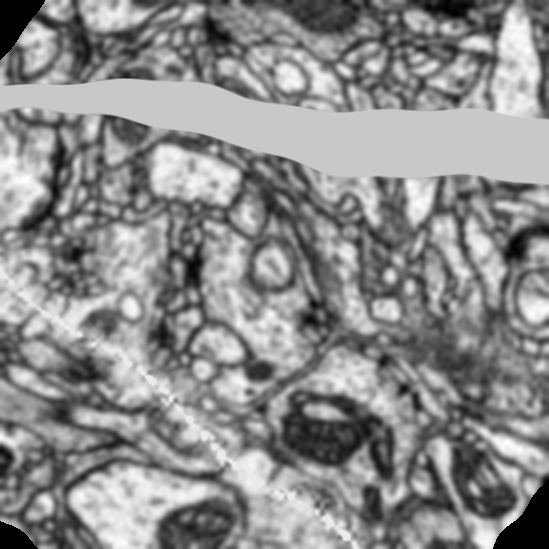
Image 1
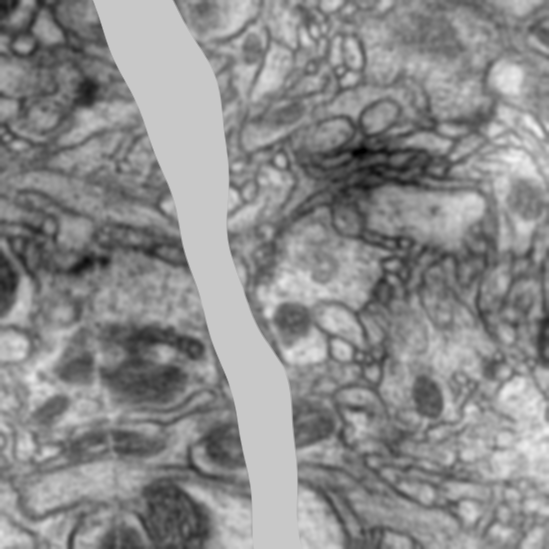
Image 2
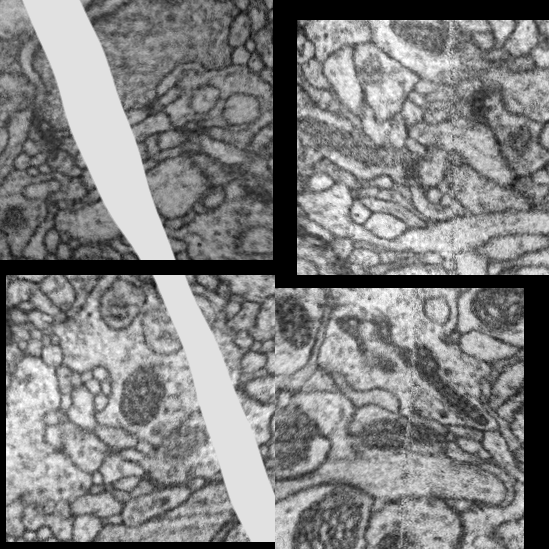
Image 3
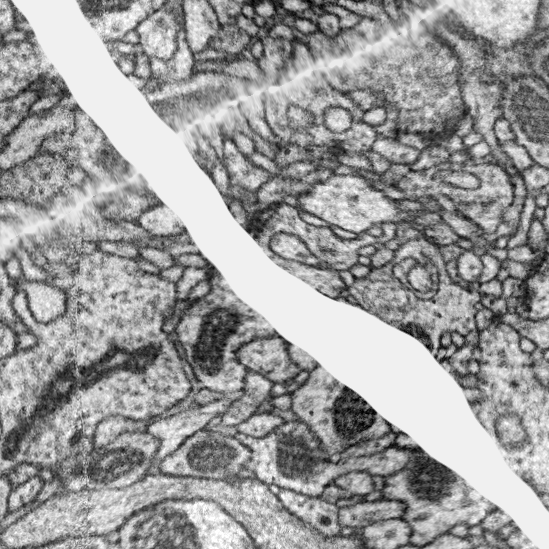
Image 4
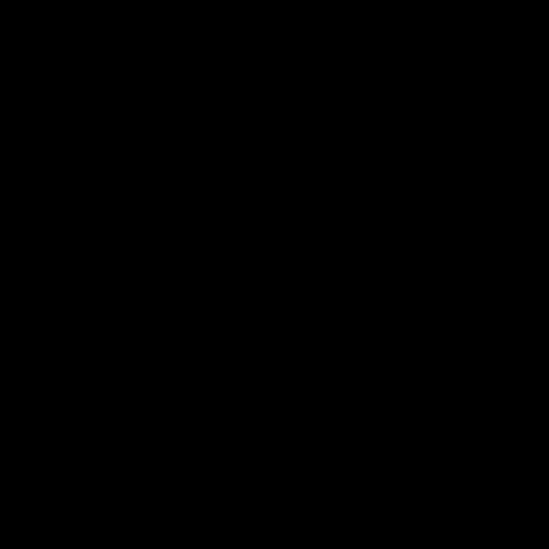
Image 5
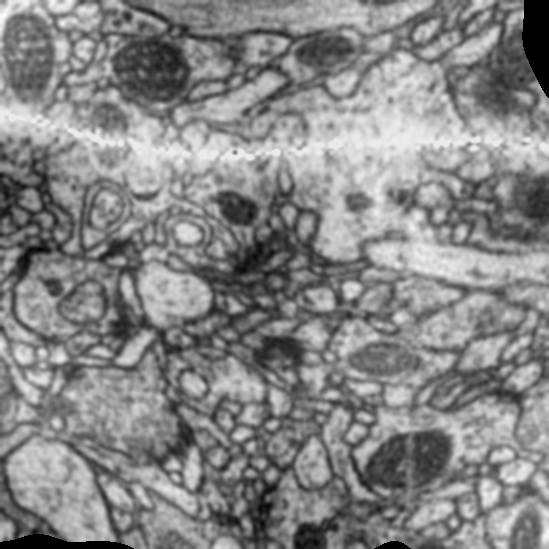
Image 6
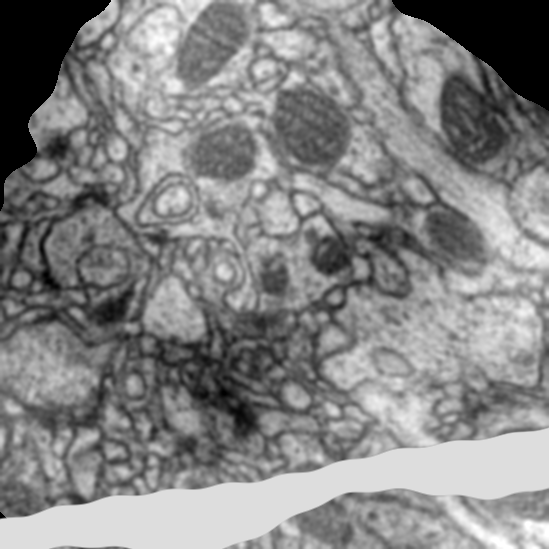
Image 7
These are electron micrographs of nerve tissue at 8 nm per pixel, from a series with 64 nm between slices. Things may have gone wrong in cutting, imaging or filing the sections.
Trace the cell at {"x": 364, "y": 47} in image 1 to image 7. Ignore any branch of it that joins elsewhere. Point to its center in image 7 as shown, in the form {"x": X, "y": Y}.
{"x": 113, "y": 450}

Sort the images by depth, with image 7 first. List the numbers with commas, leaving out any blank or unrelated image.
7, 6, 4, 3, 2, 1

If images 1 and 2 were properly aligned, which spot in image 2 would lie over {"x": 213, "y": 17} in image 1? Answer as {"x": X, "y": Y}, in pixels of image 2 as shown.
{"x": 482, "y": 108}

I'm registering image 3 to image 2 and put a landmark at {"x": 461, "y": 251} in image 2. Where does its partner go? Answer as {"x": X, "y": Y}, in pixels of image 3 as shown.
{"x": 80, "y": 254}

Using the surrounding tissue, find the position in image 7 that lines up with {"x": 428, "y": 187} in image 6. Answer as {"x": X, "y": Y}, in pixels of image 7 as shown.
{"x": 454, "y": 391}

